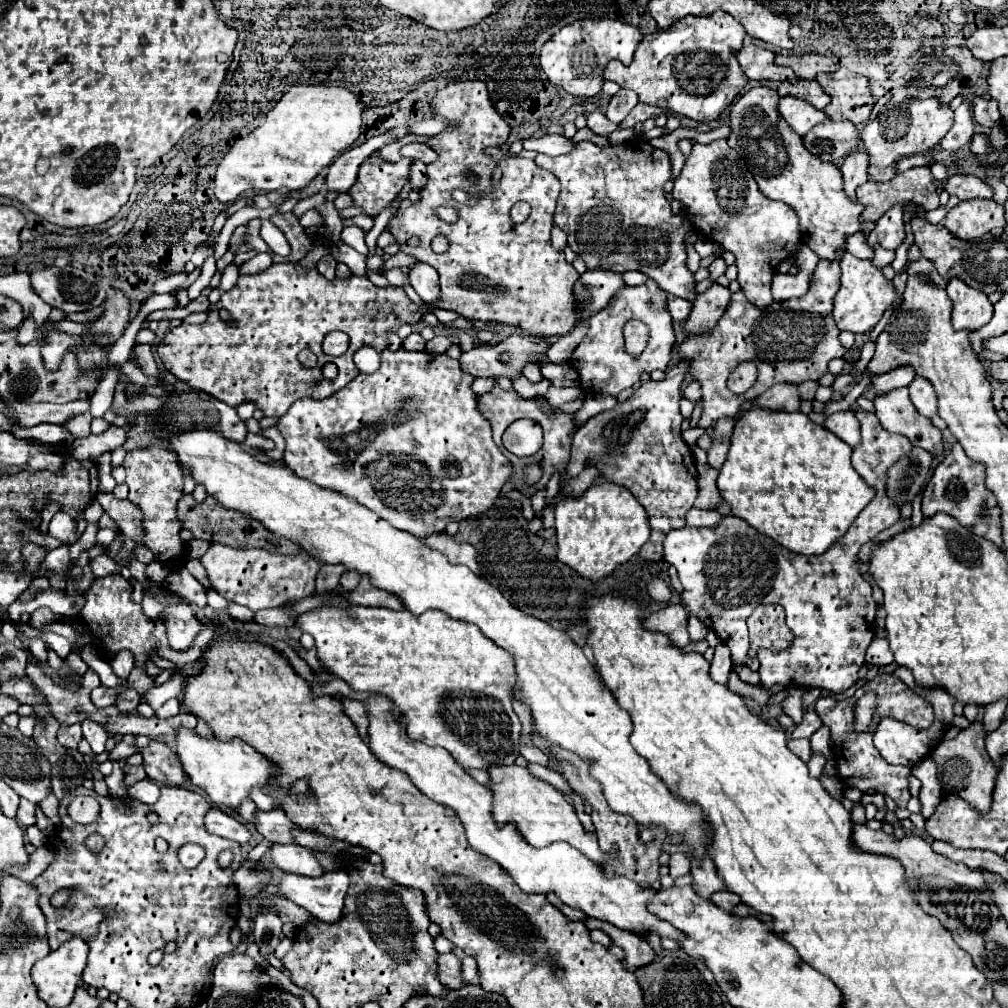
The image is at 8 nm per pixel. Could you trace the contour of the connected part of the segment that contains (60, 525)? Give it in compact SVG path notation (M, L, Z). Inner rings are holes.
M56 513L50 521L50 535L64 545L72 545L78 541L78 527L76 521L68 513Z

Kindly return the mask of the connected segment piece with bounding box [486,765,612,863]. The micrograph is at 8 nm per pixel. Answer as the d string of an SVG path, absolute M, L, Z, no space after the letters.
M496 765L496 767L488 767L486 773L490 775L490 791L494 795L492 819L498 827L514 823L522 839L532 847L546 847L554 841L566 841L594 863L604 863L608 861L608 857L612 857L612 853L600 851L596 835L590 837L584 831L574 809L550 783L536 779L526 767L518 767L518 765L508 765L508 767Z

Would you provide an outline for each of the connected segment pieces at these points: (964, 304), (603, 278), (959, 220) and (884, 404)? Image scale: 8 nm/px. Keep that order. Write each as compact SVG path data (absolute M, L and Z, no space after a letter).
M950 279L946 293L954 305L952 307L952 327L954 329L976 331L992 319L994 307L988 301L988 295L968 287L964 281Z
M588 269L584 275L580 275L574 287L580 305L580 321L588 319L592 311L598 313L604 309L604 305L608 305L620 287L624 287L622 275L608 269Z
M992 199L960 201L954 209L946 213L946 217L938 225L946 227L954 237L962 241L972 241L990 233L996 227L1006 227L1004 207L1000 207Z
M894 389L874 399L876 417L890 433L900 433L910 439L914 447L922 447L932 457L942 455L942 433L930 423L928 417L916 413L908 397L908 389Z

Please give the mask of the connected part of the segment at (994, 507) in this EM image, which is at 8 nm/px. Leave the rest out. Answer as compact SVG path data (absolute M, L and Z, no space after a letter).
M954 443L952 451L934 469L934 475L924 489L924 497L922 497L924 517L934 517L936 513L946 513L946 515L954 517L960 525L968 527L972 533L984 537L986 541L994 543L996 547L1002 547L1000 507L998 507L994 493L986 489L984 479L986 479L984 465L980 465L978 461L972 461L964 453L964 449L958 443Z

